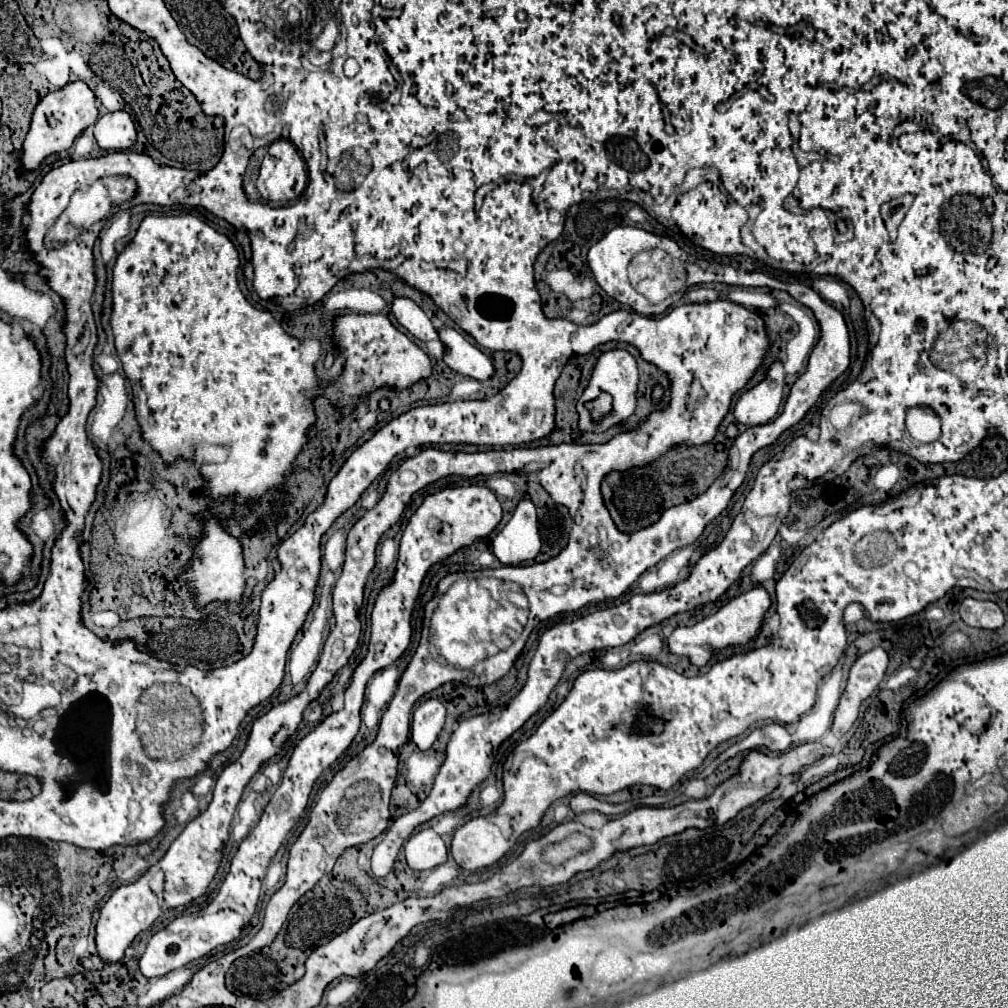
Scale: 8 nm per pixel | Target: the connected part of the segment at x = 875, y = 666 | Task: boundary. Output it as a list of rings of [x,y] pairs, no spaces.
[[[875,647],[869,653],[861,655],[851,667],[847,687],[835,711],[833,733],[837,737],[843,737],[853,727],[861,701],[865,701],[875,691],[875,687],[881,683],[885,669],[887,669],[887,661],[889,661],[887,653],[881,647]]]

